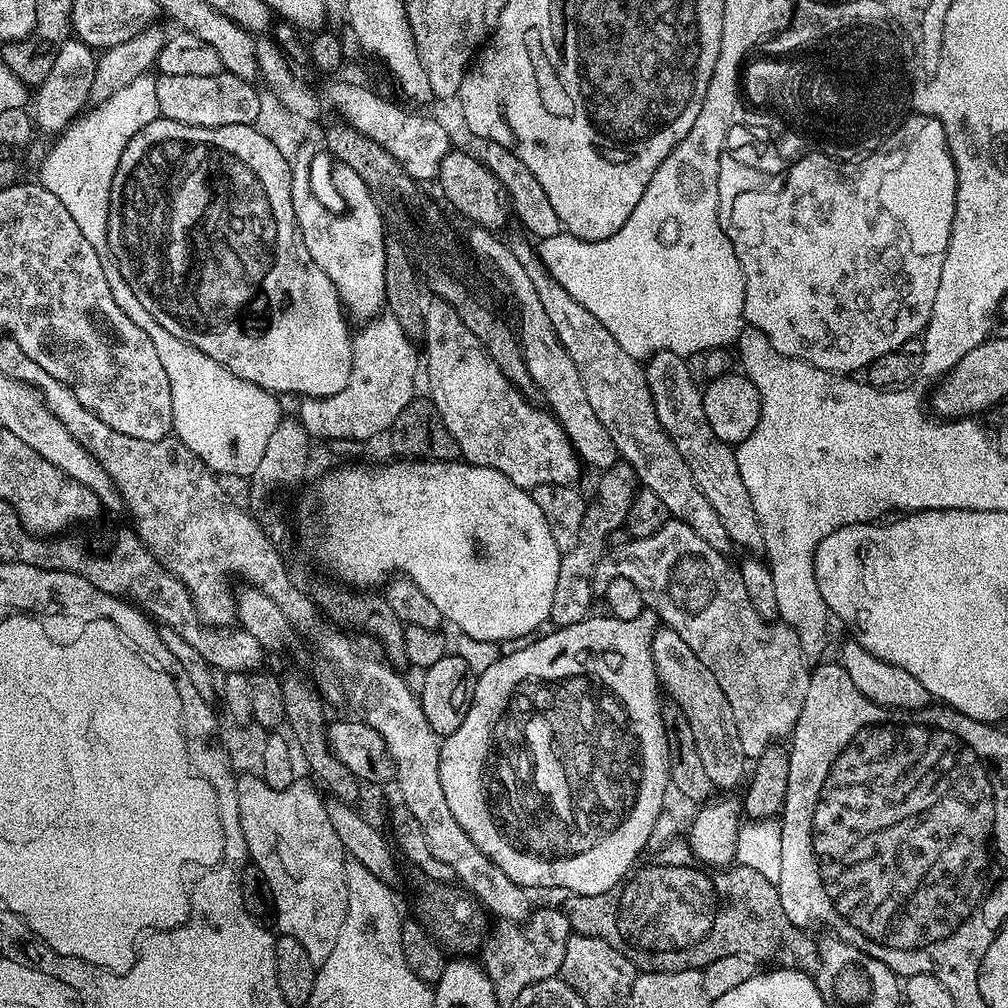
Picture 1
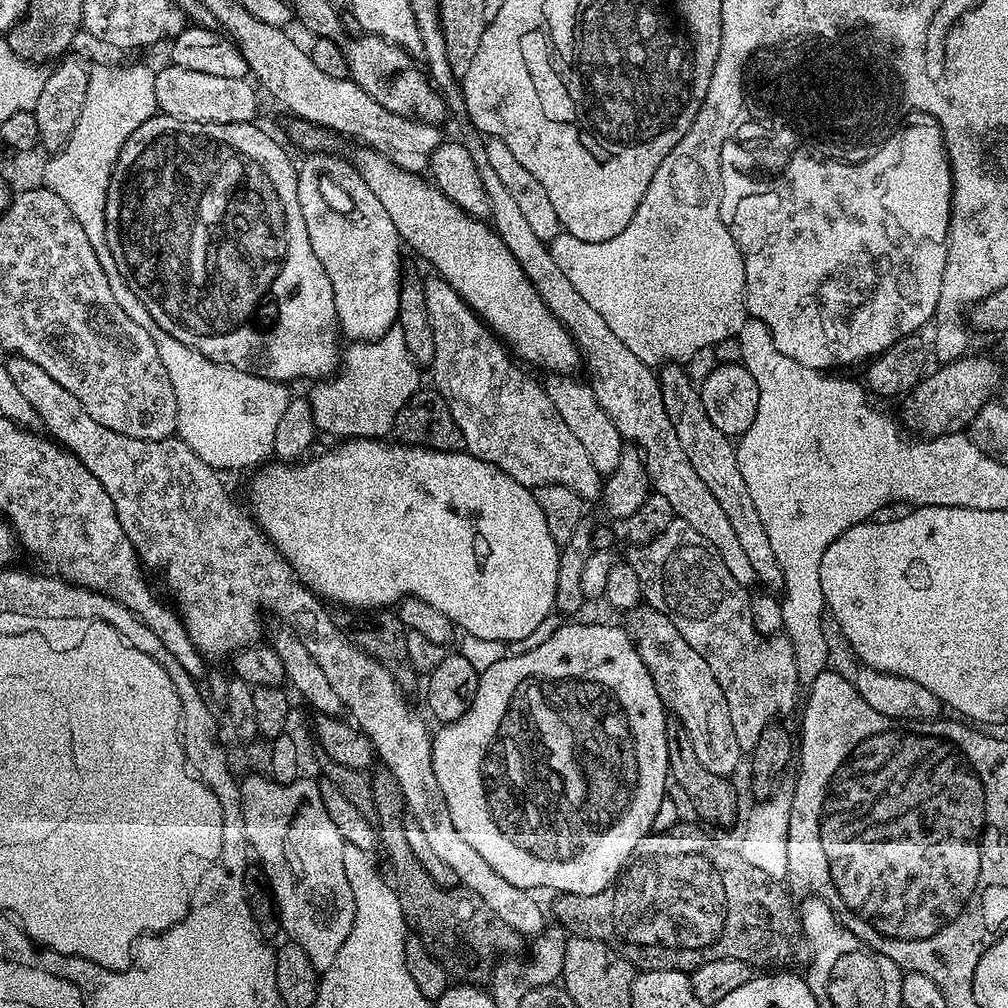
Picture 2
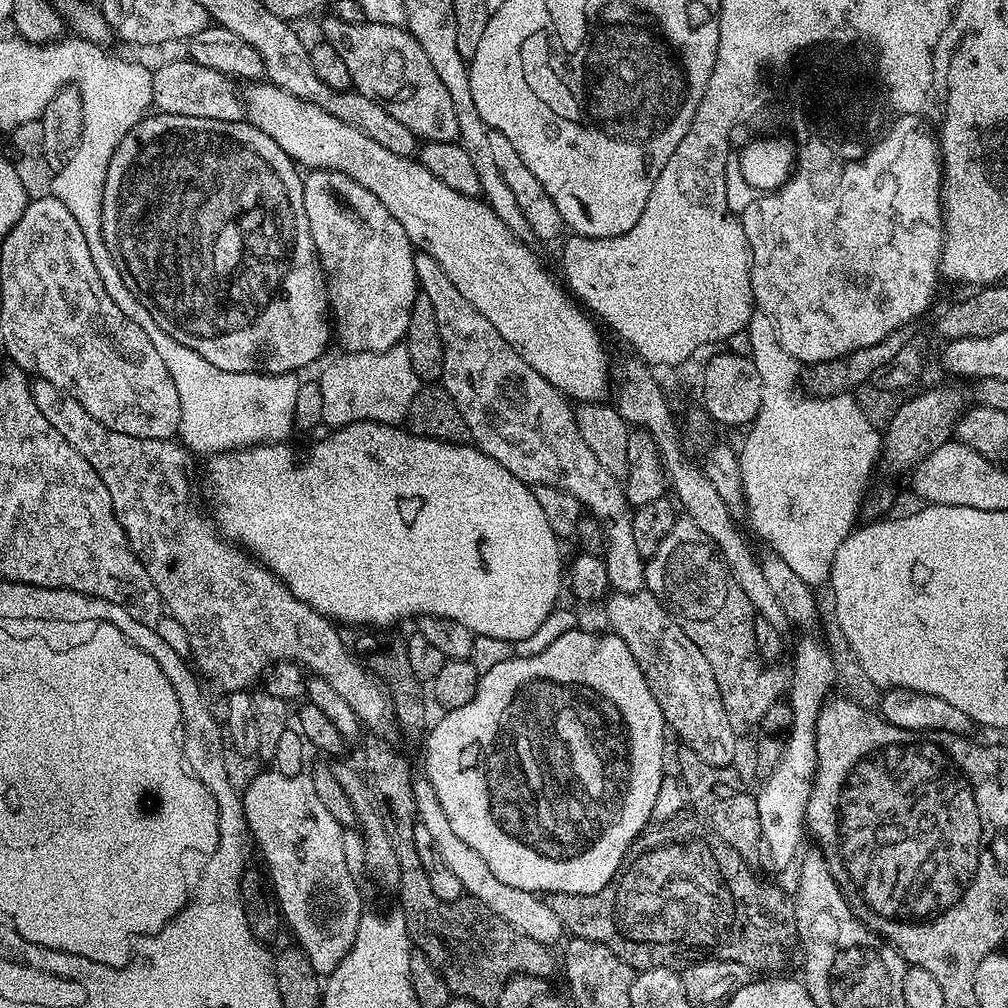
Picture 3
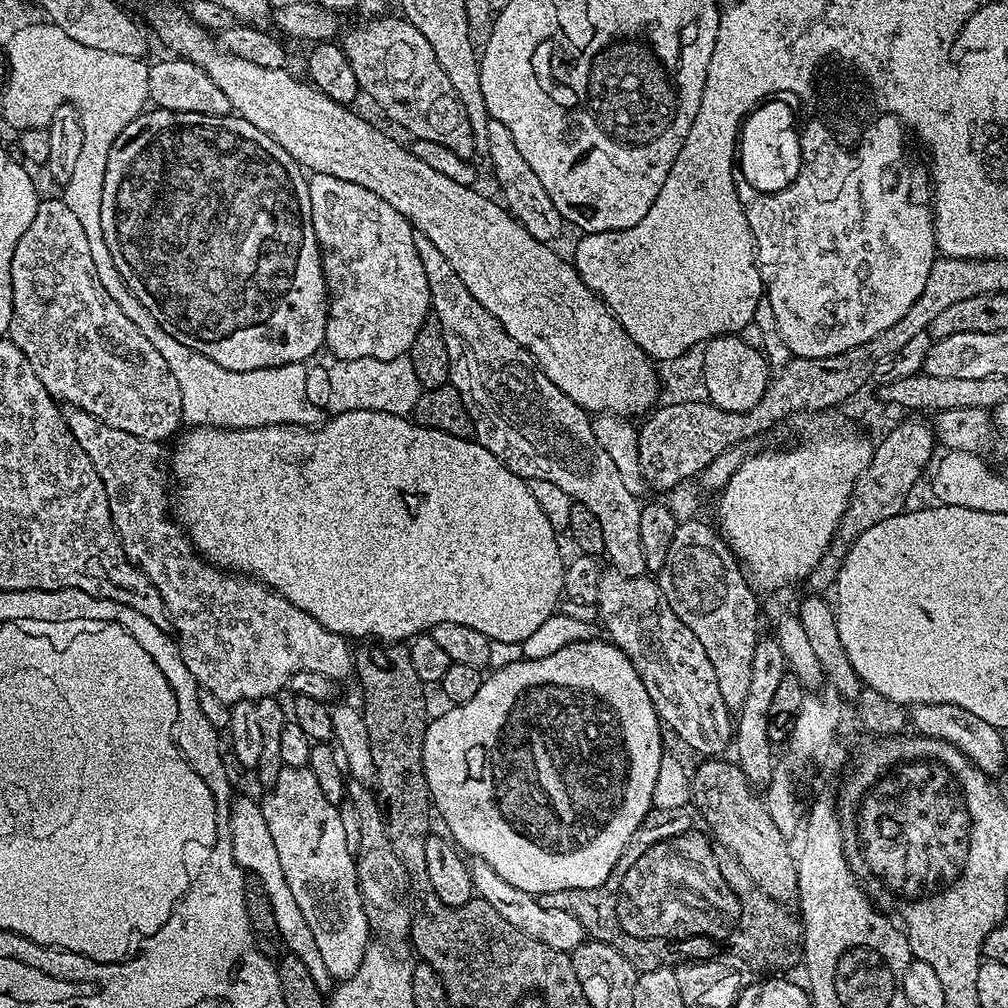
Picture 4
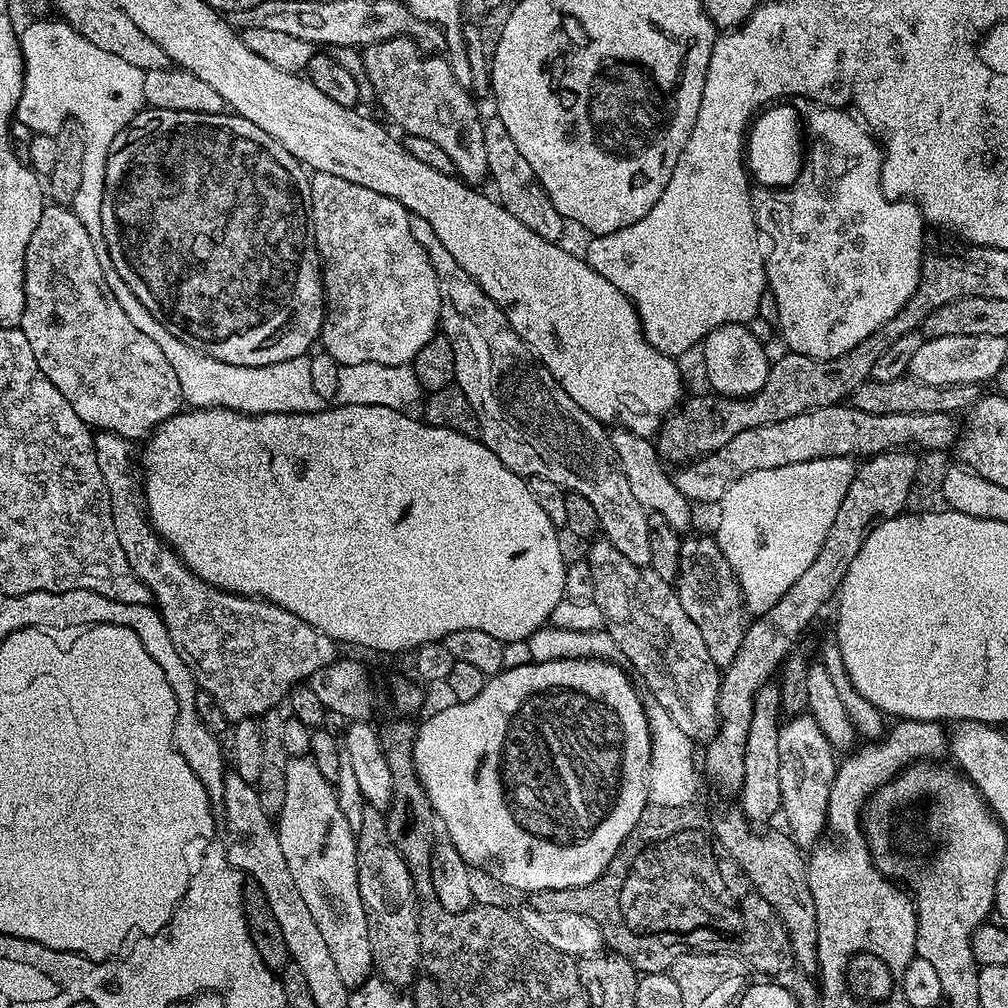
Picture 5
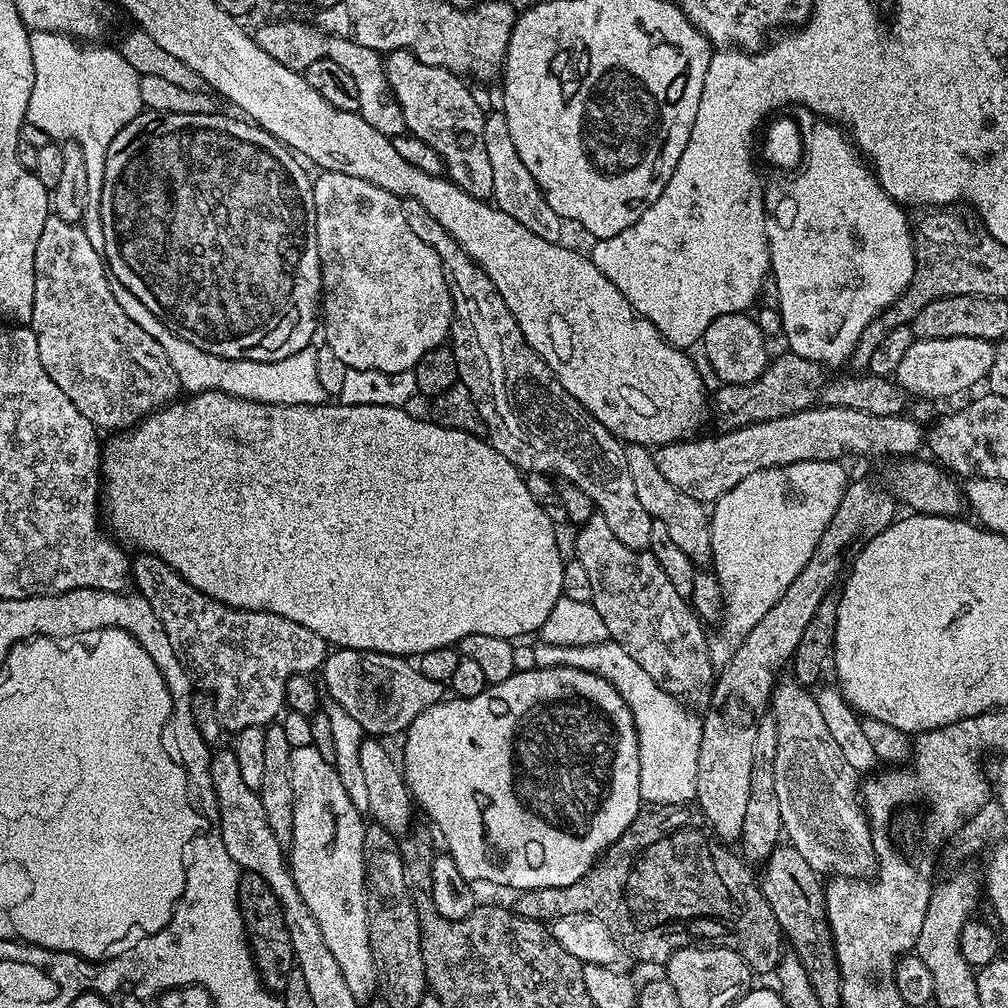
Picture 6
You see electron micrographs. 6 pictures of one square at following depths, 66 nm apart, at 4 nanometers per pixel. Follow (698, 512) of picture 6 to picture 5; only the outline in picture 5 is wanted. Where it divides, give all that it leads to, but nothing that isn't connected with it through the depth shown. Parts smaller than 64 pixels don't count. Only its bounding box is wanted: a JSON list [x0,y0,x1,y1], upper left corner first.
[610,428,693,533]

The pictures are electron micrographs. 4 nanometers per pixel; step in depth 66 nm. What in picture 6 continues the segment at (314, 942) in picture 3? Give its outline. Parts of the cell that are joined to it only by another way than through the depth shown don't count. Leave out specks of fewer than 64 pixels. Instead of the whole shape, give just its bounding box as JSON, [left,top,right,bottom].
[290,746,378,1002]

